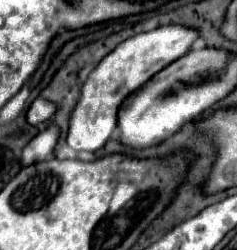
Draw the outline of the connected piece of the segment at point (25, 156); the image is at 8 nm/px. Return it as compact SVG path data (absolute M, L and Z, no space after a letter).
M50 125L46 129L42 129L22 151L20 163L22 165L32 165L44 159L50 159L54 155L54 147L60 139L60 129L56 125Z

